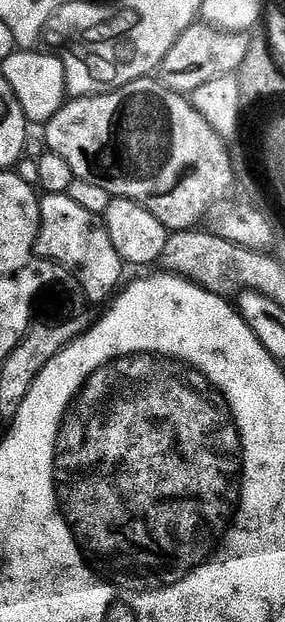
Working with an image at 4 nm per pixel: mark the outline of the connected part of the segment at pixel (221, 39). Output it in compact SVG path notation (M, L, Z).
M193 24L178 36L178 40L164 53L163 81L177 92L191 92L215 78L231 75L244 58L246 38L243 33L219 30L217 26Z

